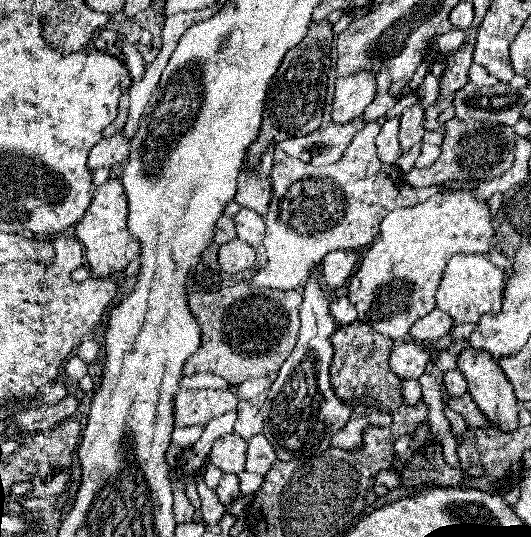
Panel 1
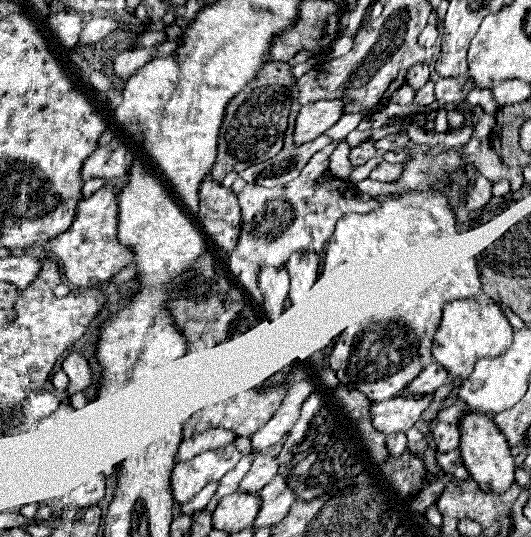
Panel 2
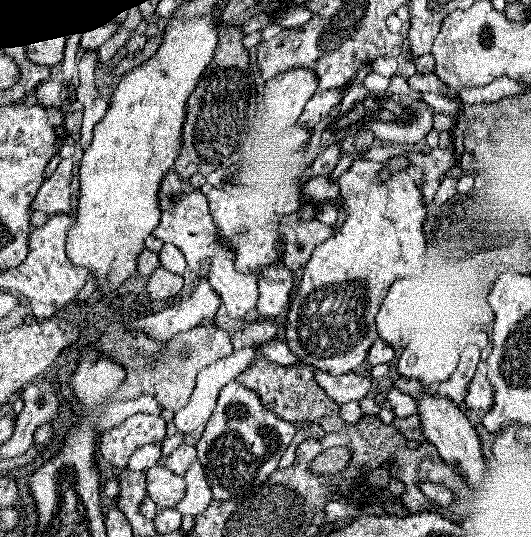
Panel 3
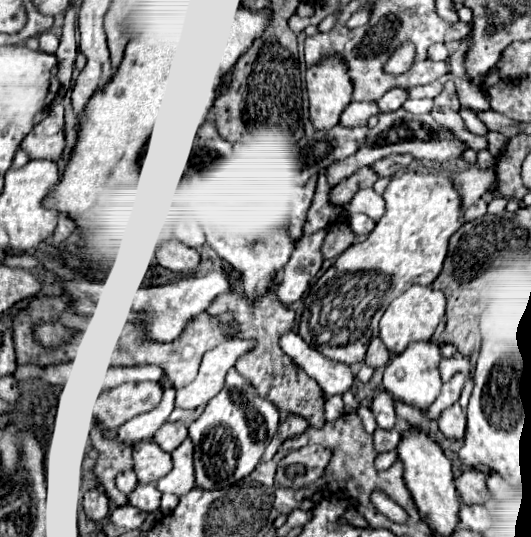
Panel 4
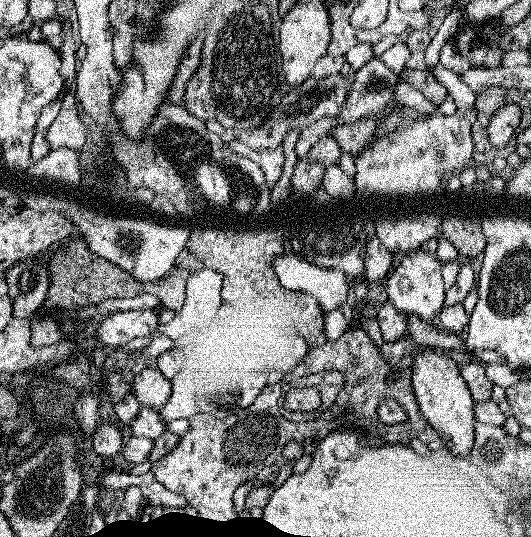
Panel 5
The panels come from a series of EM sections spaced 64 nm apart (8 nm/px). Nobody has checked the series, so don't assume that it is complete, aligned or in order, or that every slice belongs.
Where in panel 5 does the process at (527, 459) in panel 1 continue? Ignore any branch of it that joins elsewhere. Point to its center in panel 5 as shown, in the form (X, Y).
(489, 413)

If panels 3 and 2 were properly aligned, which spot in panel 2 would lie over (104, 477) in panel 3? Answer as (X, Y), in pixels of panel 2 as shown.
(173, 516)

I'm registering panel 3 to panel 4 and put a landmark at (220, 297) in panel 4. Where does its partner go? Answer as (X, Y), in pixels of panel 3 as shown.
(204, 315)

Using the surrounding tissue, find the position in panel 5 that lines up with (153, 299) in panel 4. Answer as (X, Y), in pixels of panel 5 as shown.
(138, 233)

